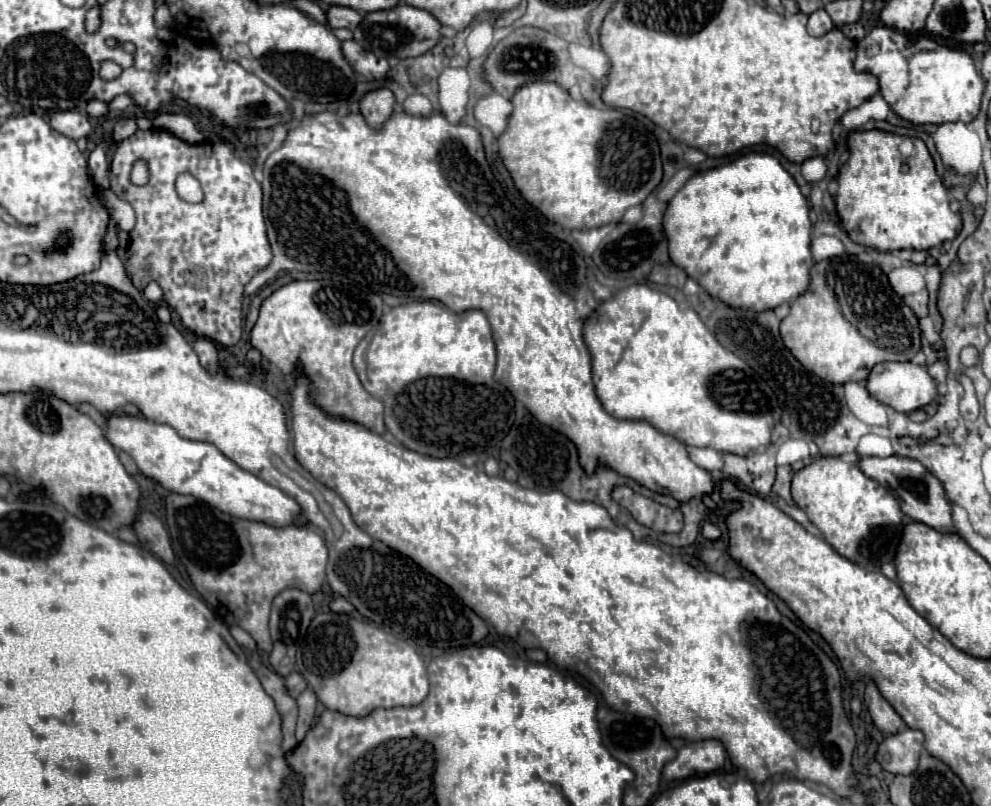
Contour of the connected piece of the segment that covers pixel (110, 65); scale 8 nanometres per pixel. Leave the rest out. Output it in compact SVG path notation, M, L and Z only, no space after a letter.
M105 61L99 69L99 76L104 80L112 80L118 77L122 72L120 66L111 61Z

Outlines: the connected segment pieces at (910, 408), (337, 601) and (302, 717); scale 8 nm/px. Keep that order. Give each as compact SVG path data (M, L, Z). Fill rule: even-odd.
M879 363L871 369L865 387L875 399L907 415L937 401L937 383L923 365L915 363Z
M335 597L335 599L329 603L329 607L331 607L331 611L335 611L335 613L353 613L353 611L355 611L355 607L353 607L349 601L345 601L343 597Z
M305 689L299 697L297 697L297 707L299 707L299 719L297 719L297 731L295 737L297 741L301 741L307 733L307 729L313 723L315 717L315 707L317 707L317 697L311 689Z

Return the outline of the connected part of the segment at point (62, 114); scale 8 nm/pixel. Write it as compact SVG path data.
M57 111L51 117L51 127L59 133L63 133L65 137L71 139L81 139L81 137L89 137L91 133L91 123L85 115L81 115L79 111Z

